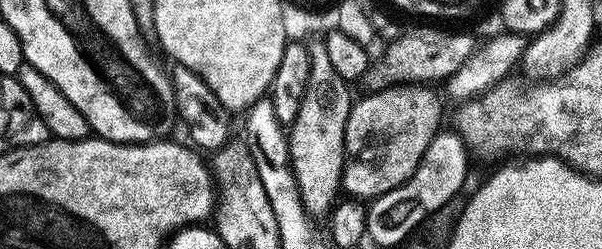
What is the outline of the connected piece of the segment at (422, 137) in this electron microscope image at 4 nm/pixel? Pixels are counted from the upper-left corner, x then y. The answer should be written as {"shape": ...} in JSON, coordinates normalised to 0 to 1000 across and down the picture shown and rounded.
{"shape":[[[666,337],[615,369],[581,426],[571,510],[575,639],[568,763],[593,799],[621,799],[686,707],[709,582],[731,530],[736,422],[724,353]]]}

